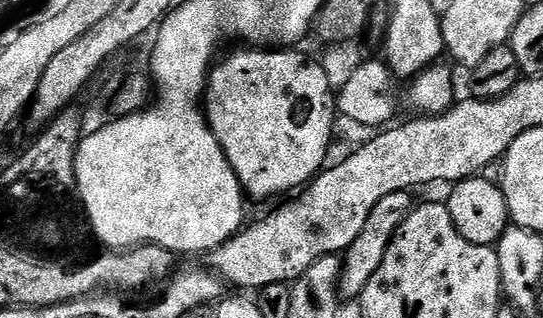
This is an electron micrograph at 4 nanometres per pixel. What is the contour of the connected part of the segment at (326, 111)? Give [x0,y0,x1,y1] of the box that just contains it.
[205,47,337,200]

